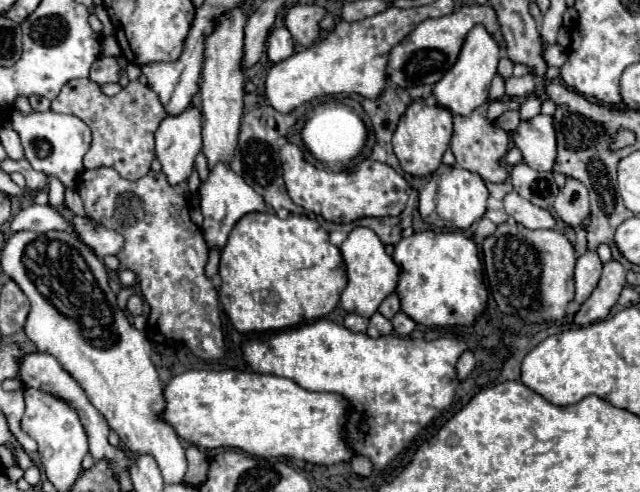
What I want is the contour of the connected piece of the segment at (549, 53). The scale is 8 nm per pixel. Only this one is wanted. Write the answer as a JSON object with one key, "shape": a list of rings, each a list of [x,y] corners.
{"shape":[[[553,44],[553,46],[547,46],[547,48],[545,48],[543,56],[545,56],[545,62],[547,62],[549,66],[561,68],[561,66],[565,64],[565,60],[567,60],[567,50],[565,50],[563,46],[559,46],[559,44]]]}

